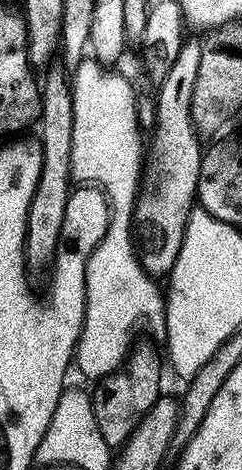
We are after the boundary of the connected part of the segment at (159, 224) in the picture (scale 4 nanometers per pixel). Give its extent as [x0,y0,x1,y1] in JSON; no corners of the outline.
[134,40,202,276]

